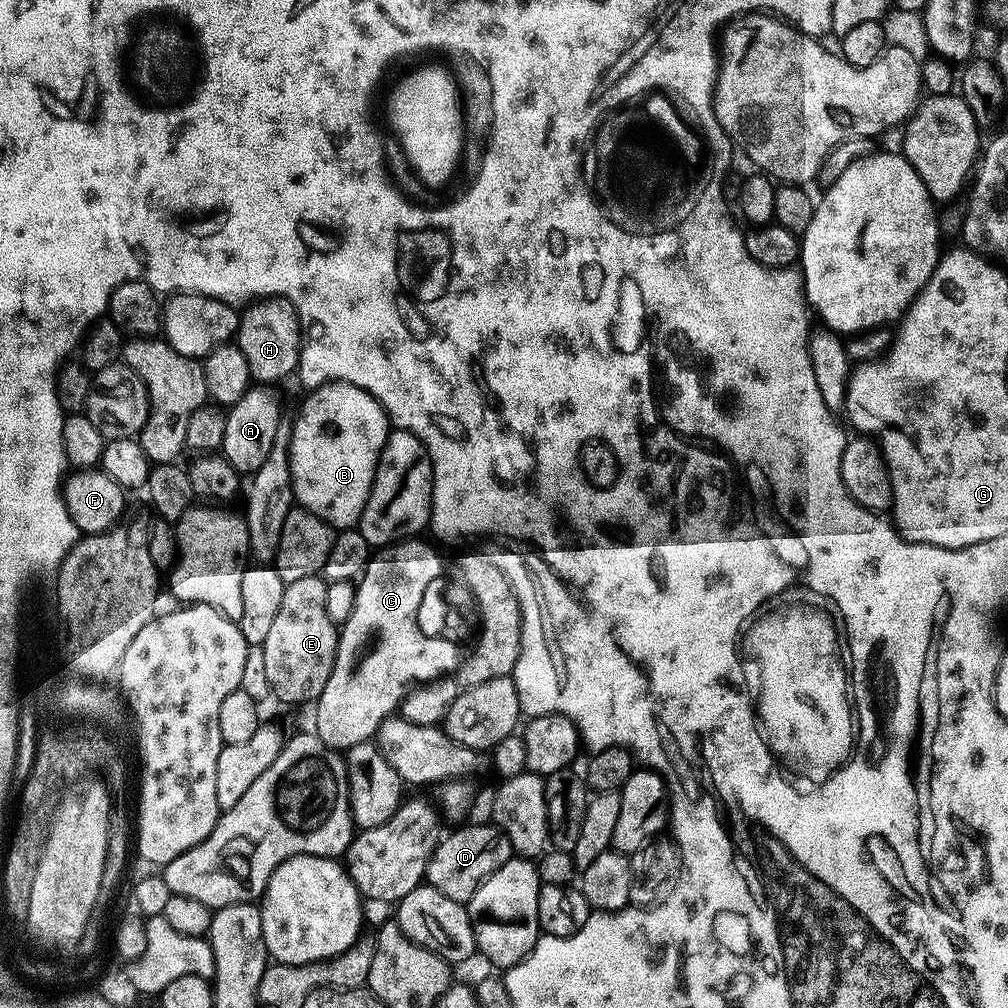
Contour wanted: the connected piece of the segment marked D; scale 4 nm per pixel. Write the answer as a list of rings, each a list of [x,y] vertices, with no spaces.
[[[488,823],[489,825],[467,824],[460,826],[465,826],[465,828],[450,833],[444,841],[441,839],[433,847],[426,873],[427,883],[431,887],[446,894],[446,898],[463,905],[467,905],[478,890],[478,886],[482,886],[482,882],[486,878],[490,878],[490,874],[494,874],[494,870],[498,870],[498,866],[502,866],[514,856],[506,834],[499,828],[491,823]]]

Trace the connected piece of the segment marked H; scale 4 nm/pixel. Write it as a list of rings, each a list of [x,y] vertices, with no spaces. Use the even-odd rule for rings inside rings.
[[[265,296],[249,303],[240,312],[240,325],[234,342],[246,357],[246,366],[253,381],[272,382],[268,380],[284,380],[291,372],[293,375],[300,362],[302,347],[300,319],[294,306],[281,296]]]

